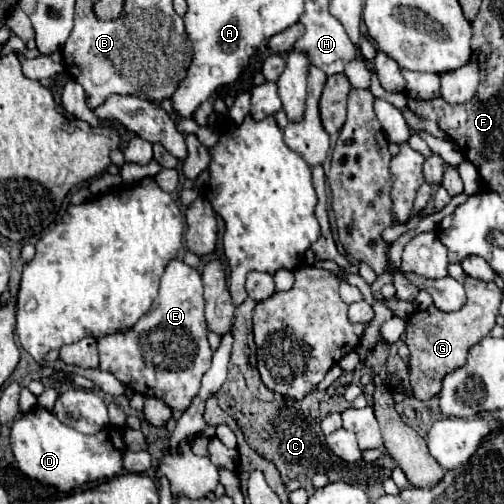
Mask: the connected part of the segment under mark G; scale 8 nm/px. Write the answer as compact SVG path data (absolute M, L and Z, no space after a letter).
M466 278L468 302L458 312L440 312L430 306L424 312L414 312L406 324L406 346L410 348L410 384L418 400L430 400L440 392L442 380L456 368L466 364L468 350L480 342L496 324L502 292L494 282Z

